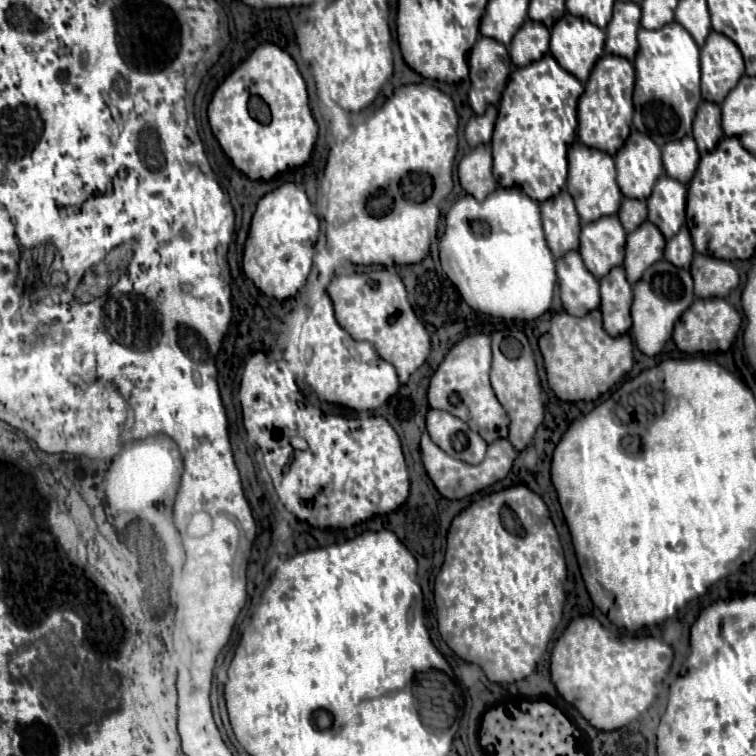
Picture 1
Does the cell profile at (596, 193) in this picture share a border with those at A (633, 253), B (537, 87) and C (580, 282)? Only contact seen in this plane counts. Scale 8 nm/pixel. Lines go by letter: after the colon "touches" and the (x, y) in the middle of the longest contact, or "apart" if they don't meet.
A: apart
B: touches (567, 164)
C: apart

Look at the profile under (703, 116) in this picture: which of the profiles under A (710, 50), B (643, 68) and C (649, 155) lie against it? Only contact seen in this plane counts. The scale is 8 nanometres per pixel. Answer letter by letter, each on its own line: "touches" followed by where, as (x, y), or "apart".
A: touches (711, 101)
B: touches (694, 117)
C: apart

